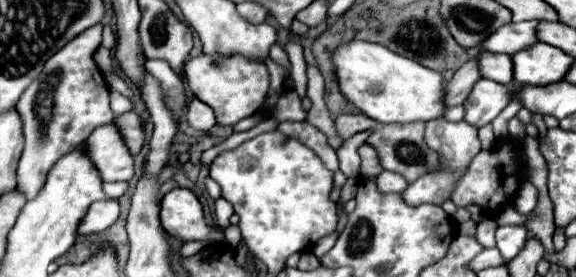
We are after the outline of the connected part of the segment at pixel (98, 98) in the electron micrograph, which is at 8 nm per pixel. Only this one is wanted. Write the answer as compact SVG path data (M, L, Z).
M92 25L60 51L56 51L46 63L42 73L22 93L16 109L24 123L24 153L18 163L18 189L26 199L34 199L38 189L46 183L46 173L58 161L58 157L70 153L70 149L84 143L98 125L106 125L116 119L108 105L108 87L102 71L94 63L92 55L100 47L102 25Z

